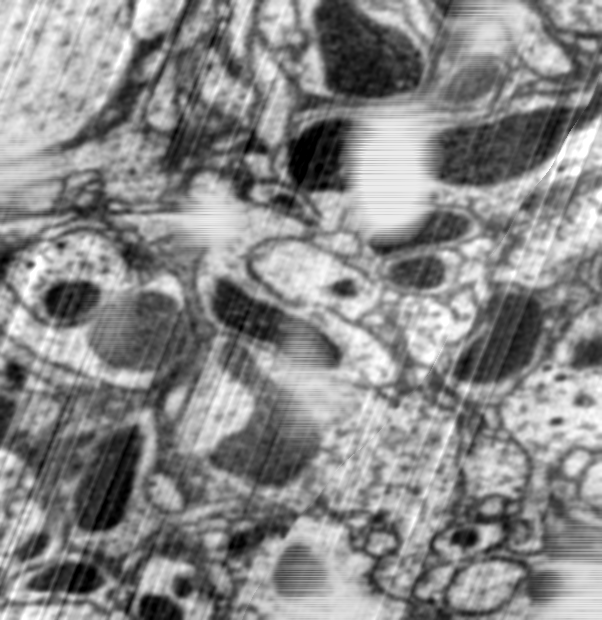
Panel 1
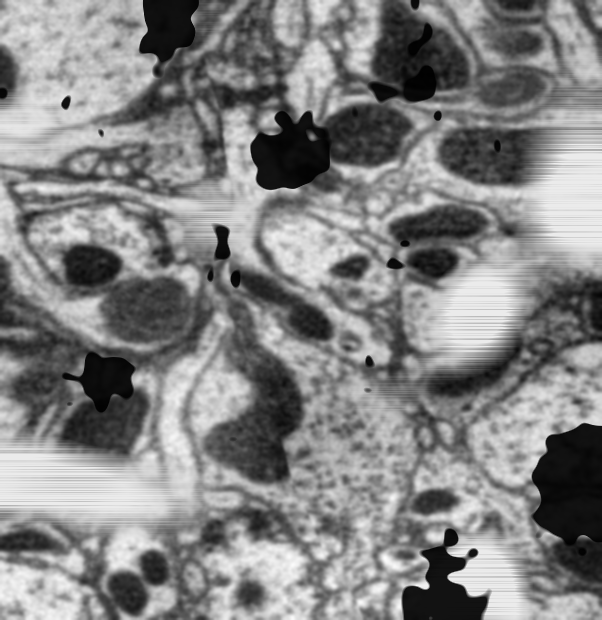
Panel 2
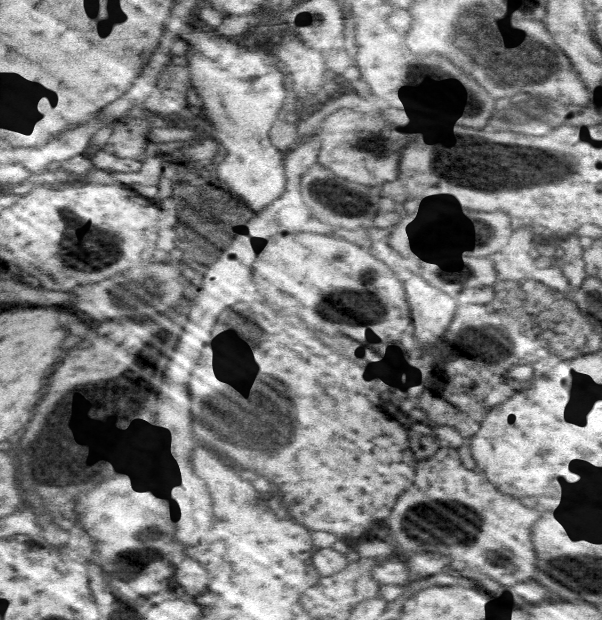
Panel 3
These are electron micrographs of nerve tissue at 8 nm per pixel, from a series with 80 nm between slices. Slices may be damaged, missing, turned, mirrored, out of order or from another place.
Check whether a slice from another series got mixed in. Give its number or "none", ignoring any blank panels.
none

